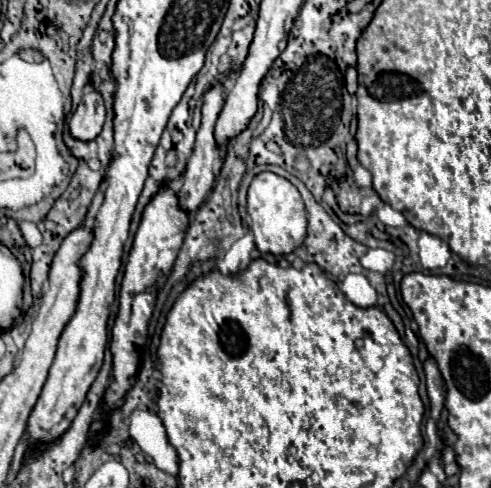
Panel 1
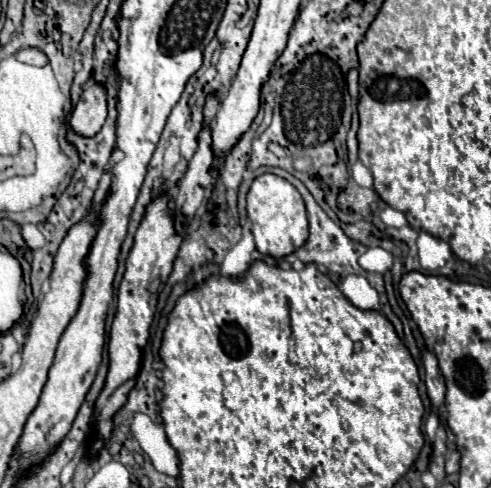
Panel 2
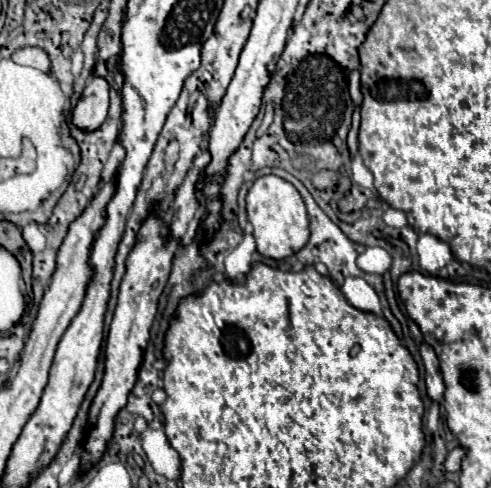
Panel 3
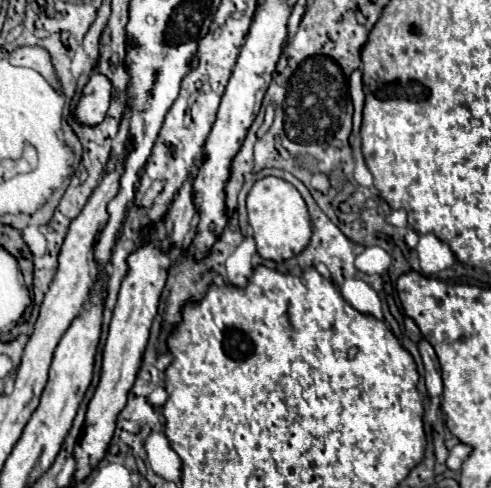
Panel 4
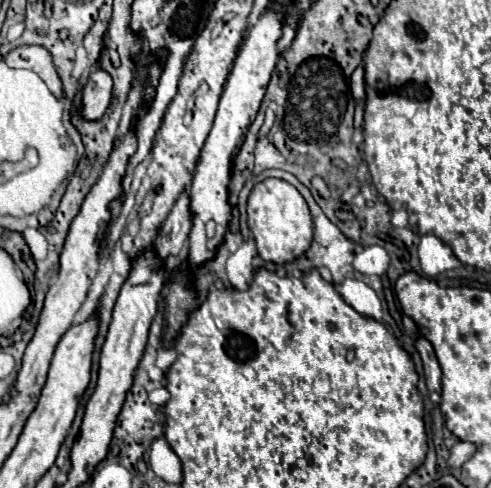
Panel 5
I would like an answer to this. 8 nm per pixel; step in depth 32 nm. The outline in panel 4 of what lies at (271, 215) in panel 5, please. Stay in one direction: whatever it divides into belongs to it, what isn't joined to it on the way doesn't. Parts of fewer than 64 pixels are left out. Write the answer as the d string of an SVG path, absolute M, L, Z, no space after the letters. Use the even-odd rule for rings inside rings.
M266 176L256 180L252 186L248 200L248 222L254 230L254 240L258 254L262 258L282 262L296 254L300 254L308 240L310 240L310 220L308 220L308 208L300 196L300 192L288 184L286 180L280 180L276 176Z

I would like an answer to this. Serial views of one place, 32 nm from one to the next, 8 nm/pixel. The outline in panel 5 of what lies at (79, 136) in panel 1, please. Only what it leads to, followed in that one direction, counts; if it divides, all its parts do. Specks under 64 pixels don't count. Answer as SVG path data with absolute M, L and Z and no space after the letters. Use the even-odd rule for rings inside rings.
M96 68L90 74L90 80L82 92L82 108L80 108L82 118L92 122L100 120L110 106L110 98L112 98L112 78L104 70Z

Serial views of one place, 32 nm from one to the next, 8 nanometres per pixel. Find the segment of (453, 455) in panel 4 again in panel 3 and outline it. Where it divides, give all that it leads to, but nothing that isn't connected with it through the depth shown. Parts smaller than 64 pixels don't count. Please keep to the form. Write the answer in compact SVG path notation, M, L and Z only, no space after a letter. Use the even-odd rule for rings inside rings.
M454 448L448 458L446 458L446 470L448 472L458 472L460 470L460 460L464 456L464 448Z

